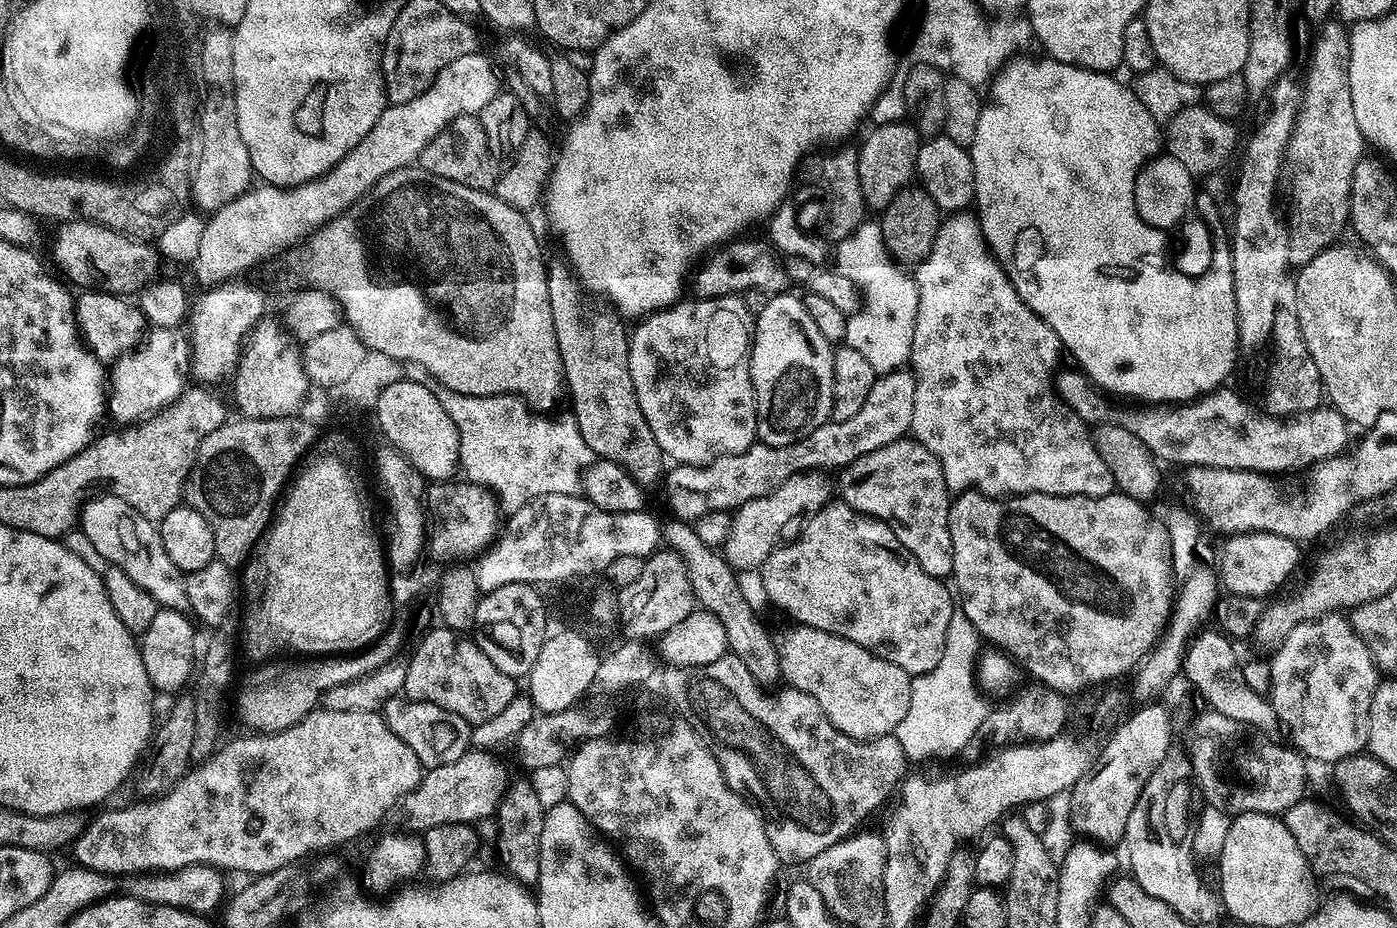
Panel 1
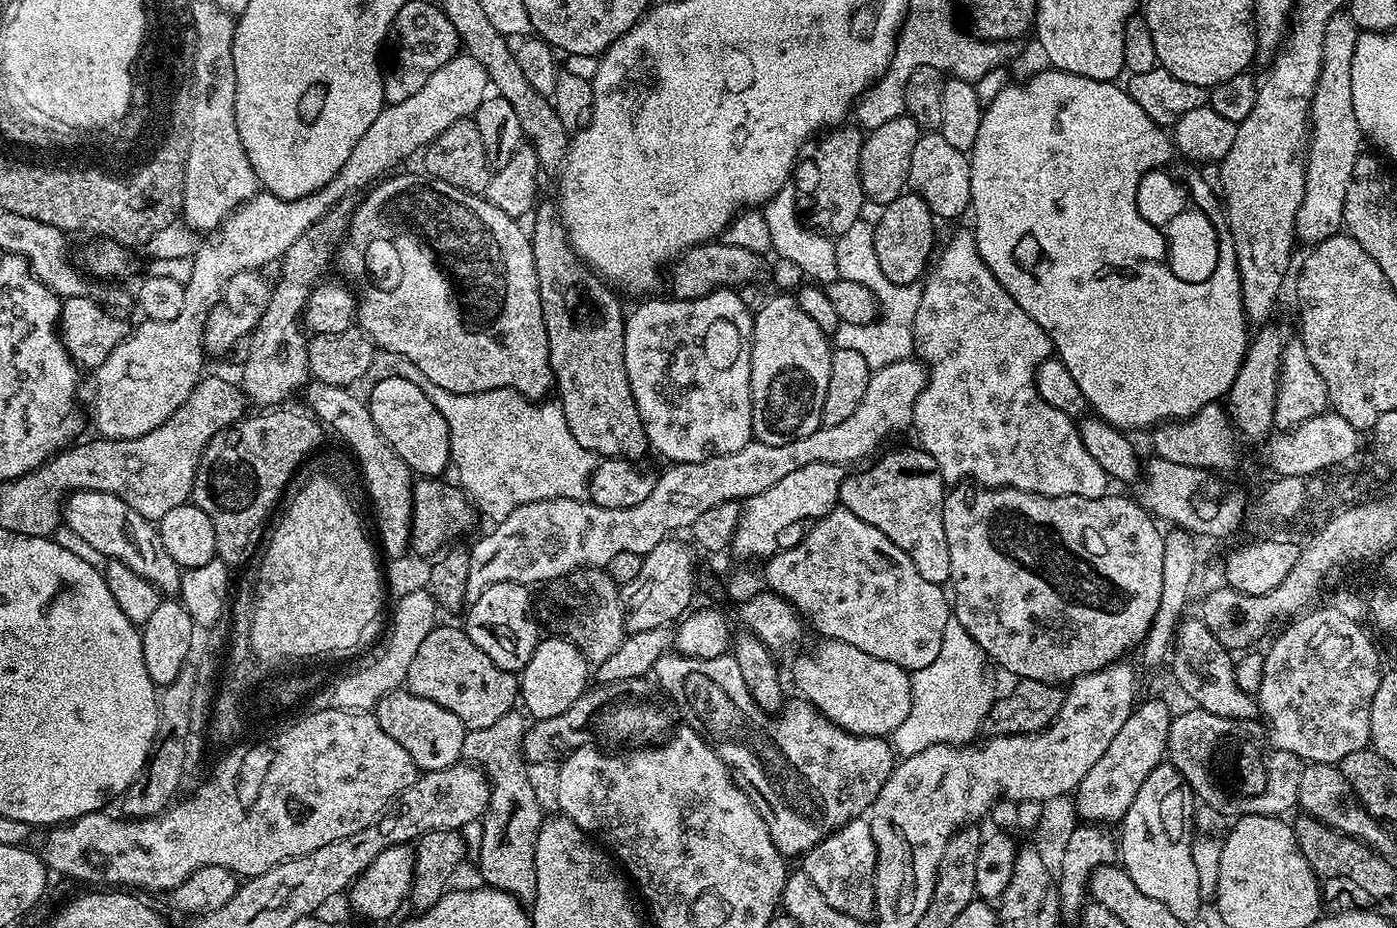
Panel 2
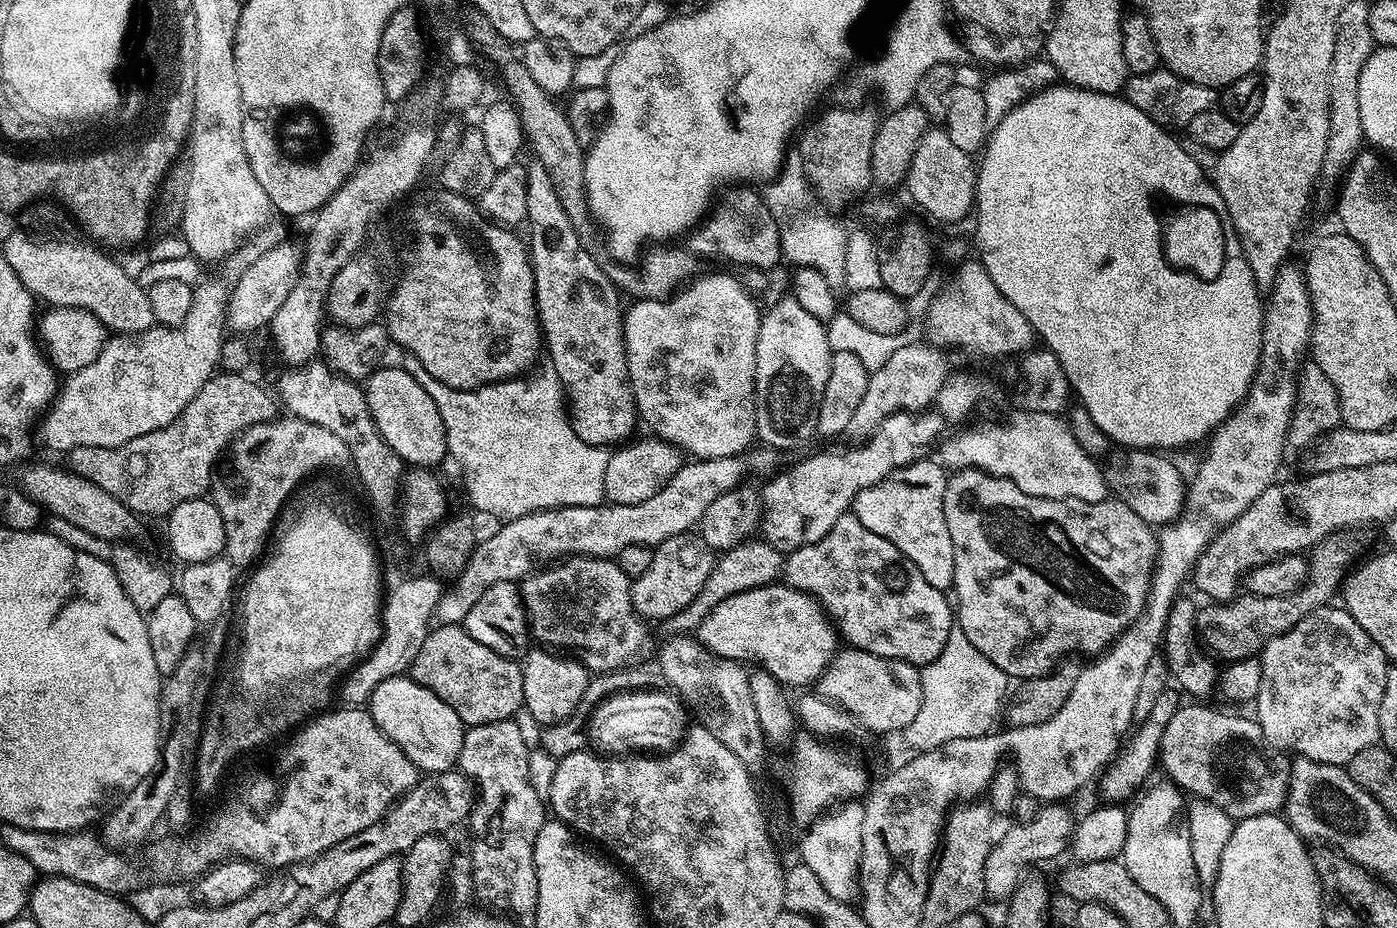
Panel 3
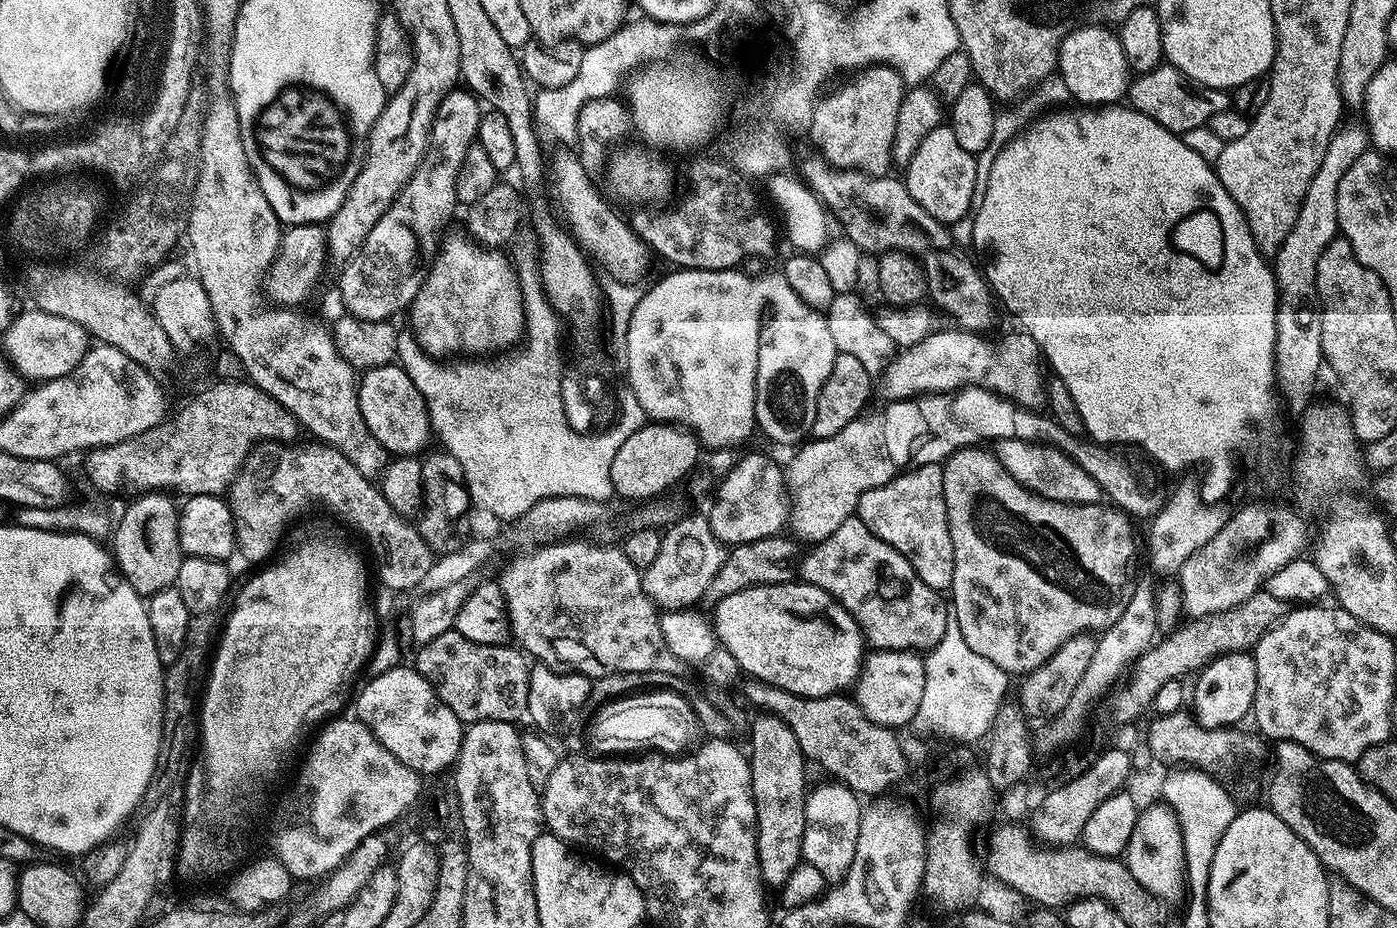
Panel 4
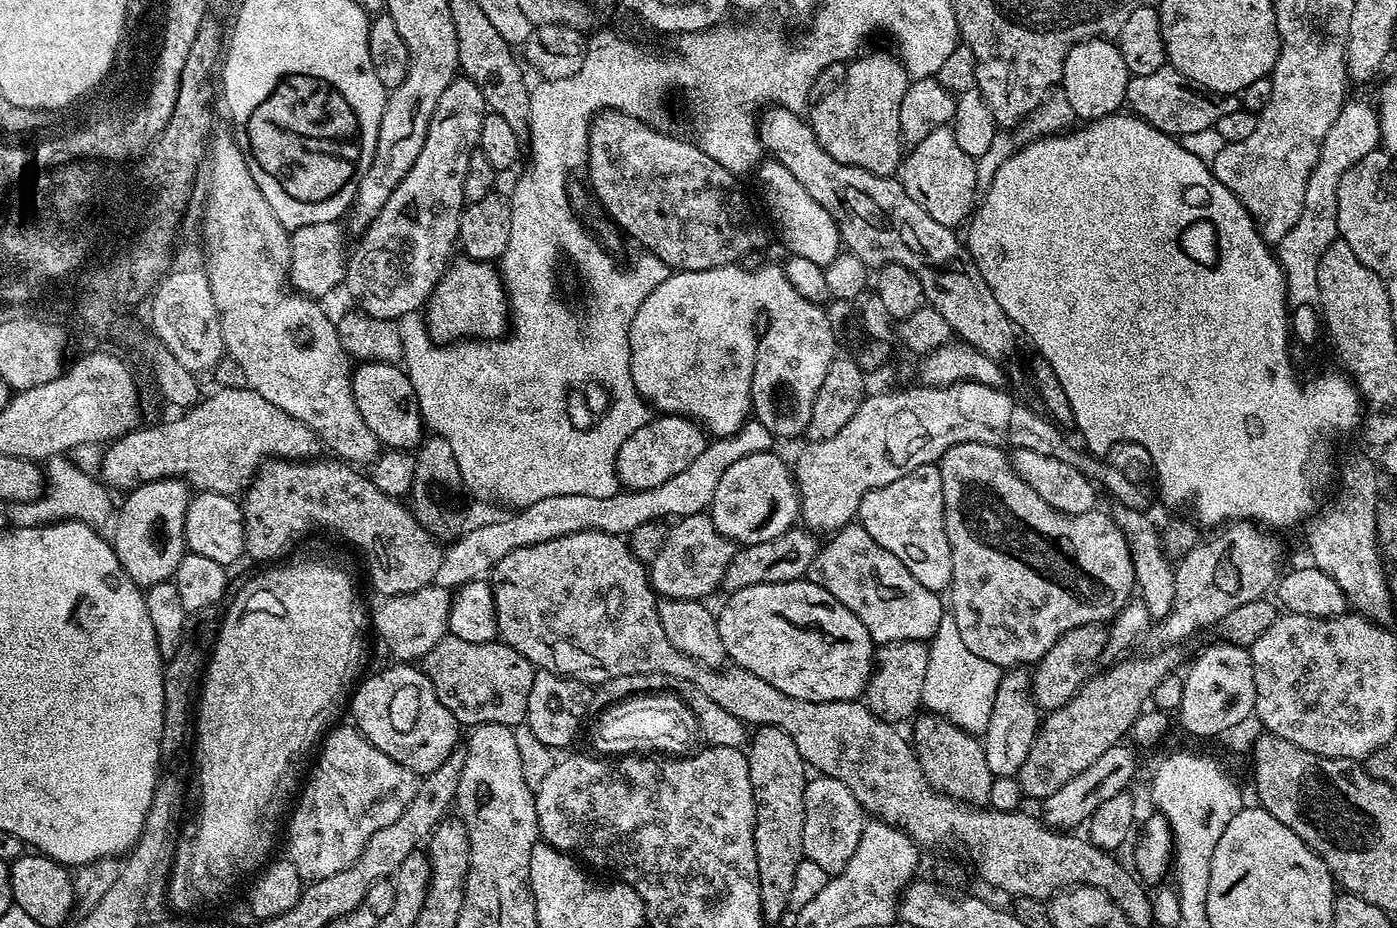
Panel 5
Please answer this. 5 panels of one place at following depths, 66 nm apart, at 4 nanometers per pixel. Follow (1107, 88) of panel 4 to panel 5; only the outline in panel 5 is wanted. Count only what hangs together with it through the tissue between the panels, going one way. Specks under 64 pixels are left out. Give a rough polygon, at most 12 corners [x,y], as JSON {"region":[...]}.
{"region":[[1111,39],[1066,54],[1062,81],[1074,116],[1119,113],[1129,75]]}

